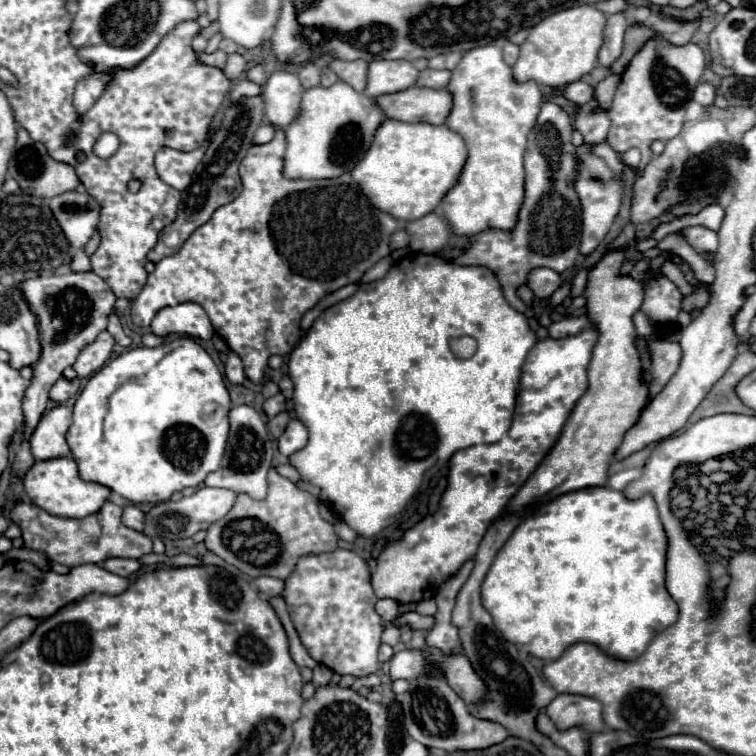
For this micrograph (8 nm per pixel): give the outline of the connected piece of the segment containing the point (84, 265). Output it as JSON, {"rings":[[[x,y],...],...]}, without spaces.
{"rings":[[[79,249],[79,251],[75,251],[75,253],[71,255],[71,263],[69,263],[69,267],[71,267],[73,271],[91,271],[89,257],[85,255],[83,249]]]}

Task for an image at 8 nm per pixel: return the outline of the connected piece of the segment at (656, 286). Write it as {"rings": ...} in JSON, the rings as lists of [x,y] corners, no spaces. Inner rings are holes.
{"rings":[[[657,275],[645,285],[645,301],[641,311],[653,325],[673,323],[681,311],[681,301],[683,295],[677,285],[671,283],[665,275]]]}

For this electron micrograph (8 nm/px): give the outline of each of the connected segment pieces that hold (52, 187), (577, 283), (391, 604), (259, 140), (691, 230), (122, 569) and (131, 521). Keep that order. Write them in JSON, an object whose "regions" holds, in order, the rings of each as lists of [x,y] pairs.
{"regions":[[[[23,127],[17,129],[17,145],[15,145],[13,159],[9,161],[9,175],[19,183],[23,193],[43,197],[43,199],[51,199],[55,195],[61,195],[63,191],[73,191],[81,183],[71,165],[51,159],[47,149],[41,143],[35,143]]],[[[587,267],[585,271],[579,271],[579,273],[577,273],[577,277],[573,279],[573,291],[571,291],[571,297],[575,297],[575,299],[581,299],[581,297],[583,297],[583,291],[585,291],[585,285],[587,285],[589,271],[591,271],[591,267]]],[[[379,599],[377,601],[377,613],[383,617],[383,621],[393,623],[397,619],[397,609],[399,609],[399,603],[395,599]]],[[[261,125],[257,131],[255,131],[255,137],[253,137],[253,143],[255,145],[263,145],[263,143],[269,143],[275,135],[275,129],[271,125]]],[[[687,227],[683,229],[683,237],[687,239],[687,243],[705,259],[705,261],[713,261],[715,259],[715,251],[717,251],[717,233],[705,229],[705,227]]],[[[107,559],[107,561],[103,561],[103,567],[115,575],[131,577],[133,573],[139,571],[141,563],[137,559]]],[[[127,505],[123,509],[123,517],[121,517],[123,525],[135,529],[135,531],[143,531],[143,511],[135,505]]]]}

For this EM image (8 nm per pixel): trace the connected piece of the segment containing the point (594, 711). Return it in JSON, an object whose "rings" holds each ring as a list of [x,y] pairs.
{"rings":[[[557,695],[557,699],[547,707],[545,711],[549,715],[549,719],[555,723],[555,727],[559,731],[567,731],[567,729],[581,729],[581,731],[589,731],[589,733],[599,733],[603,731],[605,723],[601,717],[601,703],[591,699],[591,697],[581,697],[581,695]]]}

